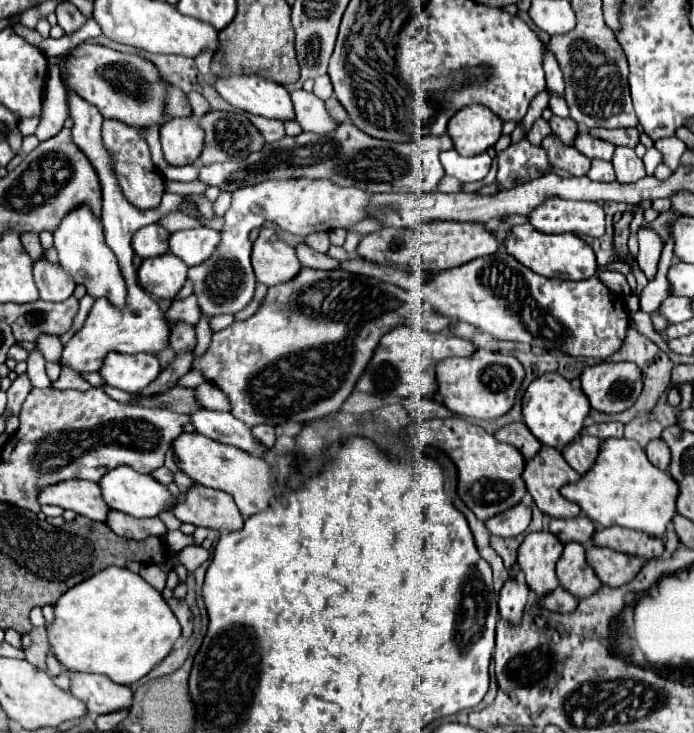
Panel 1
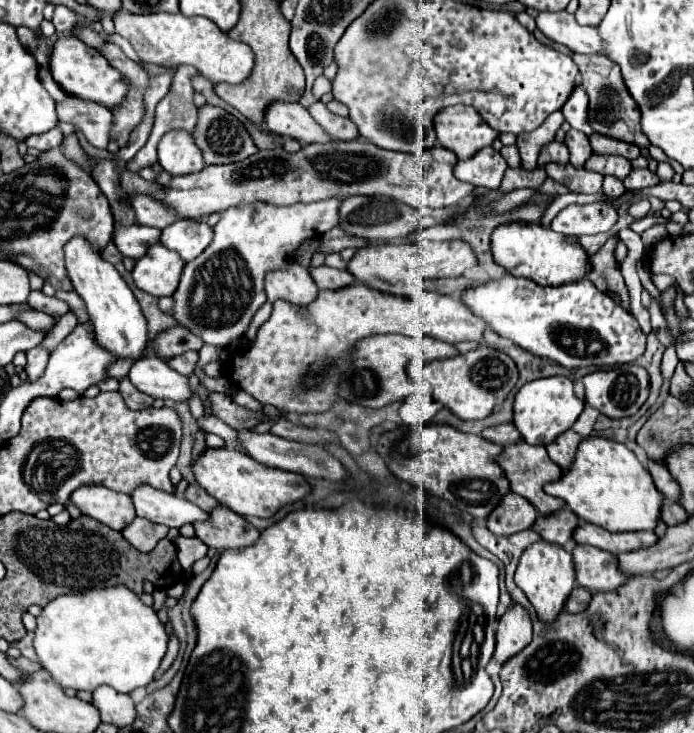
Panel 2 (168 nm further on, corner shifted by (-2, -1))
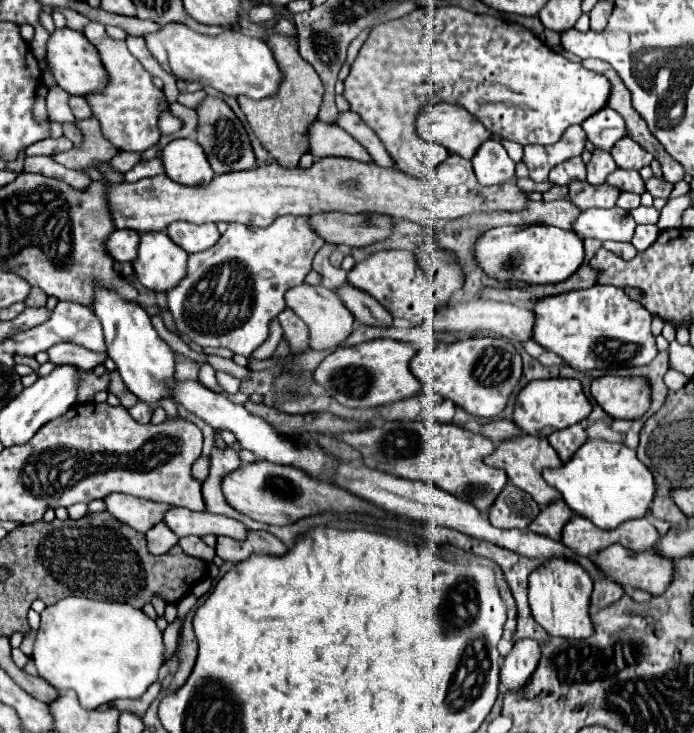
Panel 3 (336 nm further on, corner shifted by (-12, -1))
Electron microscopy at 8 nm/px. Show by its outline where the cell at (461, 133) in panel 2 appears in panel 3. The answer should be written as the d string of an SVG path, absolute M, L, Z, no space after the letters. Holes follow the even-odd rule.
M428 104L416 120L416 130L424 140L440 144L440 146L448 148L450 154L458 154L466 160L470 160L476 154L476 150L486 140L492 138L492 134L486 130L486 126L476 116L472 116L468 110L464 110L462 106L456 106L456 104Z

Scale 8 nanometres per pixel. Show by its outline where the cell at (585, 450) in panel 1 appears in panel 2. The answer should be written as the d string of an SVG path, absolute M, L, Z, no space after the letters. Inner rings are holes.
M566 430L566 432L560 434L554 442L550 442L550 444L546 446L546 450L548 450L548 456L550 456L562 470L566 470L566 468L570 468L572 458L574 458L576 448L578 448L580 442L582 442L582 436L580 436L580 434L576 434L574 430Z

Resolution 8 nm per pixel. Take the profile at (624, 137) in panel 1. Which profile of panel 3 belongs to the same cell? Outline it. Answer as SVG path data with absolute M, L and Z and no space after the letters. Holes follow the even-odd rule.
M622 138L620 142L616 142L610 154L618 164L618 168L626 170L640 170L644 166L650 166L652 162L652 154L646 152L642 146L638 146L632 138Z

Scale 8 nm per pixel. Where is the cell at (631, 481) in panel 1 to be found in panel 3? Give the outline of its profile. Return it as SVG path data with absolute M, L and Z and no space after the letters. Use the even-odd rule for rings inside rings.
M586 440L586 444L562 468L544 470L544 480L554 486L574 514L588 518L598 528L612 530L628 520L650 512L656 484L652 472L638 460L636 450L608 440Z

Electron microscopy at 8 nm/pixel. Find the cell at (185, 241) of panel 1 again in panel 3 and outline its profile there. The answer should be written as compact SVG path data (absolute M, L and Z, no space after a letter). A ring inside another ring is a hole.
M172 222L166 228L166 234L180 246L184 248L188 254L196 254L196 252L204 252L210 250L210 246L214 246L220 238L220 232L216 228L216 224L190 224L190 222Z

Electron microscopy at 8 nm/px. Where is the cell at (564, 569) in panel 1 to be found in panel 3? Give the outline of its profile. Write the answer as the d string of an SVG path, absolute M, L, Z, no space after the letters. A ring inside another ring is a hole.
M612 544L612 546L604 548L604 550L600 550L592 558L592 562L604 576L612 578L614 582L624 586L626 590L628 588L644 590L644 592L650 592L652 596L658 596L658 594L662 594L666 590L668 582L672 580L672 568L674 568L674 562L654 554L654 548L644 550L644 552L632 552L632 550L626 550L622 544Z

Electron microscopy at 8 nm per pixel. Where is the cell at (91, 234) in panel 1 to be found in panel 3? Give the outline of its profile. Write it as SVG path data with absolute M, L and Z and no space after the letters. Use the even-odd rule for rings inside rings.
M96 284L94 288L92 310L96 318L102 322L108 356L116 362L116 370L120 372L124 384L142 402L148 402L152 408L156 408L154 402L158 402L164 396L170 396L166 382L174 378L174 352L158 336L148 312L138 302L128 302L120 296L120 292L100 284Z

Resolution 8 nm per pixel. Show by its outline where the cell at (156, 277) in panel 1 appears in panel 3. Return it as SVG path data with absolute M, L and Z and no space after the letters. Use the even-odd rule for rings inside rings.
M166 232L142 234L132 266L142 286L152 292L168 292L188 272L188 252L176 246Z

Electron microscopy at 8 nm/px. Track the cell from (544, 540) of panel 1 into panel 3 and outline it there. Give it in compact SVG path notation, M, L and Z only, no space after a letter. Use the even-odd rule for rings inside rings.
M550 558L530 574L528 600L534 620L550 634L560 638L588 638L592 634L592 620L588 616L592 594L592 578L568 558Z

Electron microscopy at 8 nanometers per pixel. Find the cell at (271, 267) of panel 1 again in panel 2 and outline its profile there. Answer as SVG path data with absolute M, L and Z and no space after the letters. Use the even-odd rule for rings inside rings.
M292 262L286 270L266 276L266 294L270 302L286 300L294 306L308 306L316 300L318 286L304 266Z

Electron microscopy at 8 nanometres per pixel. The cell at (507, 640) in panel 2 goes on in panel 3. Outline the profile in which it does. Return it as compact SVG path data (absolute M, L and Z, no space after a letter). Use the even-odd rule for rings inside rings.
M532 638L514 642L510 654L504 658L500 668L500 682L508 690L520 690L532 676L540 660L540 644Z

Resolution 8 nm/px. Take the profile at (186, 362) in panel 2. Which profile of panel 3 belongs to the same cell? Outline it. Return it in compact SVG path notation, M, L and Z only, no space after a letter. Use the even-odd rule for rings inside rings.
M202 362L202 364L200 364L198 380L200 380L206 388L210 388L210 390L214 390L214 392L220 392L220 386L218 386L216 376L214 376L214 368L212 368L208 362Z

